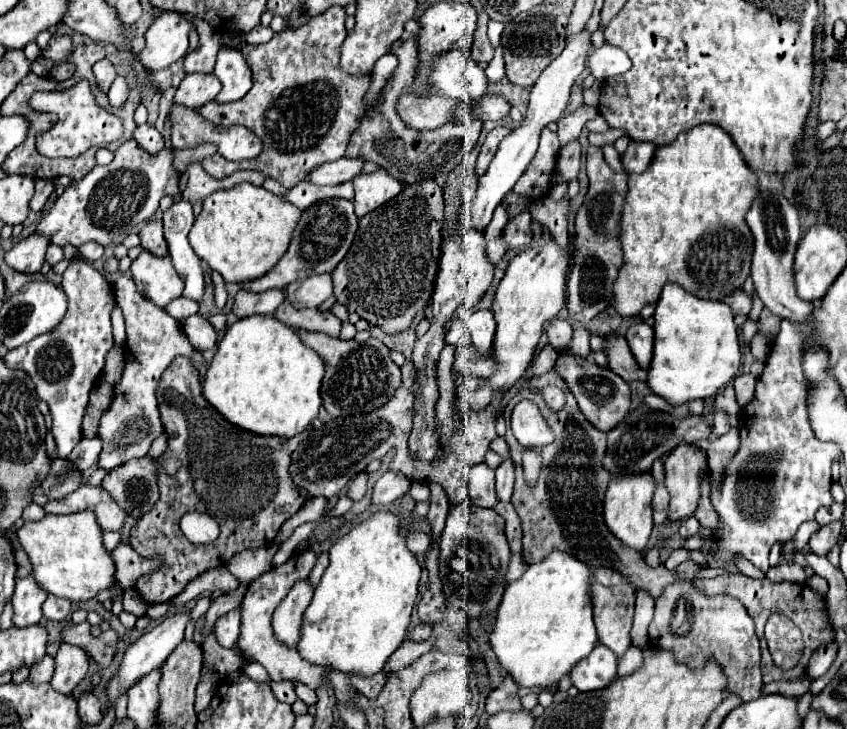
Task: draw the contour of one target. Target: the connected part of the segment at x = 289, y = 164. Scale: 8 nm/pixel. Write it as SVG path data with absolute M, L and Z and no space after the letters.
M334 6L334 8L314 16L308 24L304 24L298 30L284 30L280 34L274 34L274 38L266 44L242 48L242 54L254 72L254 86L250 88L250 92L244 98L240 98L238 102L228 102L228 104L208 102L198 112L216 126L234 126L234 124L246 126L262 140L264 148L258 158L248 160L248 162L228 162L220 154L208 156L202 162L202 166L208 174L212 174L214 178L222 178L236 170L250 168L250 170L258 170L258 172L278 180L284 188L294 188L298 182L302 182L302 178L312 168L326 164L326 162L334 162L344 156L350 134L358 128L358 122L364 116L364 96L366 96L366 90L370 88L370 80L372 80L370 76L346 74L340 68L340 48L342 48L344 30L346 30L344 18L346 18L344 8Z

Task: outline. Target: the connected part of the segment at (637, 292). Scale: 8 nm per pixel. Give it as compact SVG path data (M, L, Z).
M714 124L694 126L686 134L678 134L674 142L656 148L650 166L642 174L628 176L628 194L622 206L618 234L624 262L614 282L614 310L620 316L636 316L648 302L658 300L668 282L706 300L722 300L734 290L740 290L752 264L754 238L744 222L744 214L754 194L758 194L754 172L744 162L732 138Z

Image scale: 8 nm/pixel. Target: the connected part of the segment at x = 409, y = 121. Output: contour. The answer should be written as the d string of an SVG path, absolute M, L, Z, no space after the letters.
M406 94L404 98L398 98L396 110L402 122L406 122L406 126L410 126L412 130L434 130L450 120L454 104L456 100L438 94L428 98Z

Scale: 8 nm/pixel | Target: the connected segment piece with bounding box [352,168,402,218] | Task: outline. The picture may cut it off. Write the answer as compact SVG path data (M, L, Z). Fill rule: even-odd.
M382 168L372 174L358 174L358 178L354 178L352 182L354 182L354 190L356 190L354 206L356 206L358 218L368 214L370 210L376 210L378 206L382 206L384 202L388 202L402 190L402 184L398 180L394 180Z

